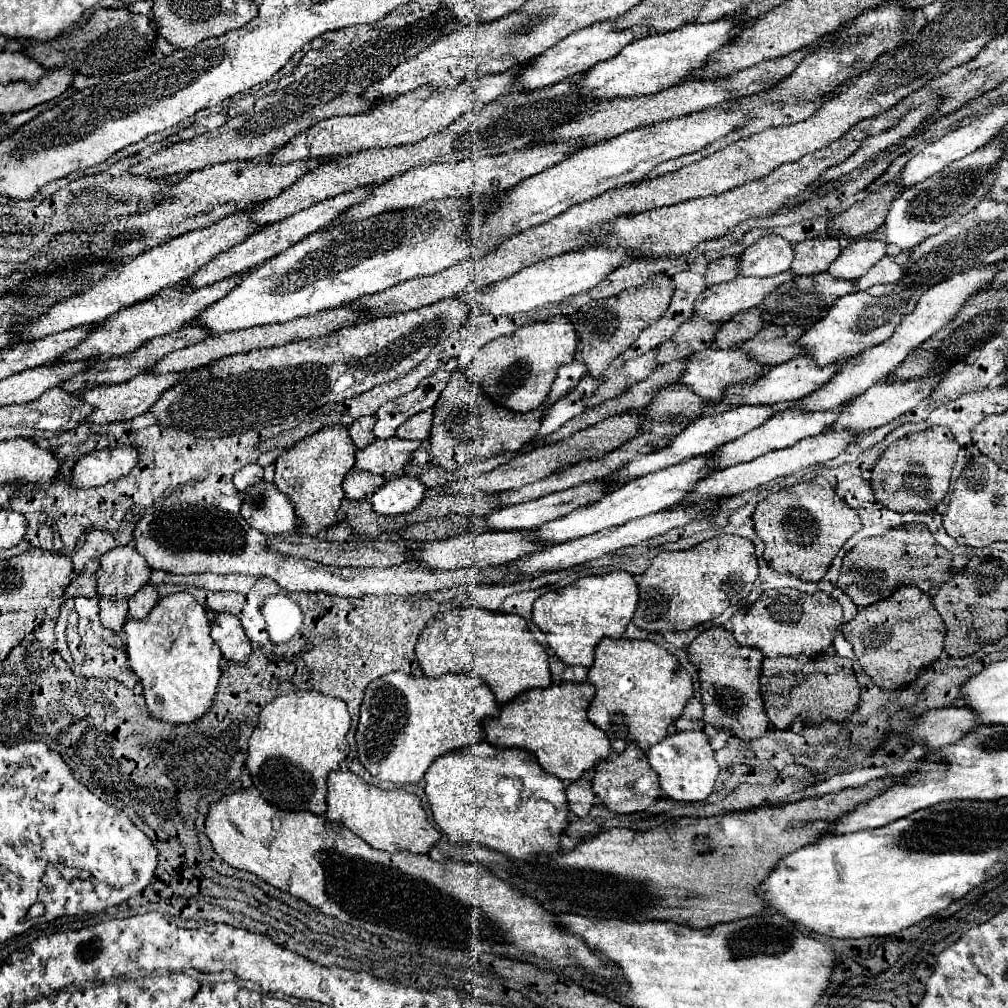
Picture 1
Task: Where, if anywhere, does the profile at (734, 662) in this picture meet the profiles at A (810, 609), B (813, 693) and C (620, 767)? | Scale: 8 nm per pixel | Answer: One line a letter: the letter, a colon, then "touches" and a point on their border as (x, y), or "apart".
A: touches (747, 646)
B: touches (761, 696)
C: apart

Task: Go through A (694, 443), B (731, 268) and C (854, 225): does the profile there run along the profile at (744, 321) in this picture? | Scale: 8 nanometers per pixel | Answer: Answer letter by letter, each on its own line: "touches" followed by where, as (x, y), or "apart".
A: apart
B: apart
C: apart

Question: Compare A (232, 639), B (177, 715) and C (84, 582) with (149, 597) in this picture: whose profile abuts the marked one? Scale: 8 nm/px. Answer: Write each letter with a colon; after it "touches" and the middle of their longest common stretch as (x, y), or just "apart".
A: apart
B: touches (146, 615)
C: apart

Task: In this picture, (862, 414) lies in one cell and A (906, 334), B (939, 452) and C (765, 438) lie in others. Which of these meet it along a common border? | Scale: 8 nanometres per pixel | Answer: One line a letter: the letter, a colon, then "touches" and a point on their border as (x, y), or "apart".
A: touches (865, 390)
B: apart
C: touches (837, 418)

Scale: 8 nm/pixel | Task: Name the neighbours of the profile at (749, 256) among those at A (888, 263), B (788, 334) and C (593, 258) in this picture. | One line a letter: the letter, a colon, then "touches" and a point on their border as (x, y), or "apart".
A: apart
B: apart
C: apart

